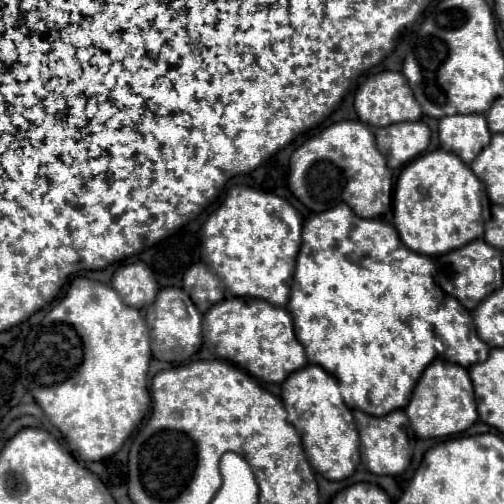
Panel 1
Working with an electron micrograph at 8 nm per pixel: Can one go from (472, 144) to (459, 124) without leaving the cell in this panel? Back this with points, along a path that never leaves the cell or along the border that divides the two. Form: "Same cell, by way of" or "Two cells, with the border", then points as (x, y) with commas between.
Same cell, by way of (469, 125)

